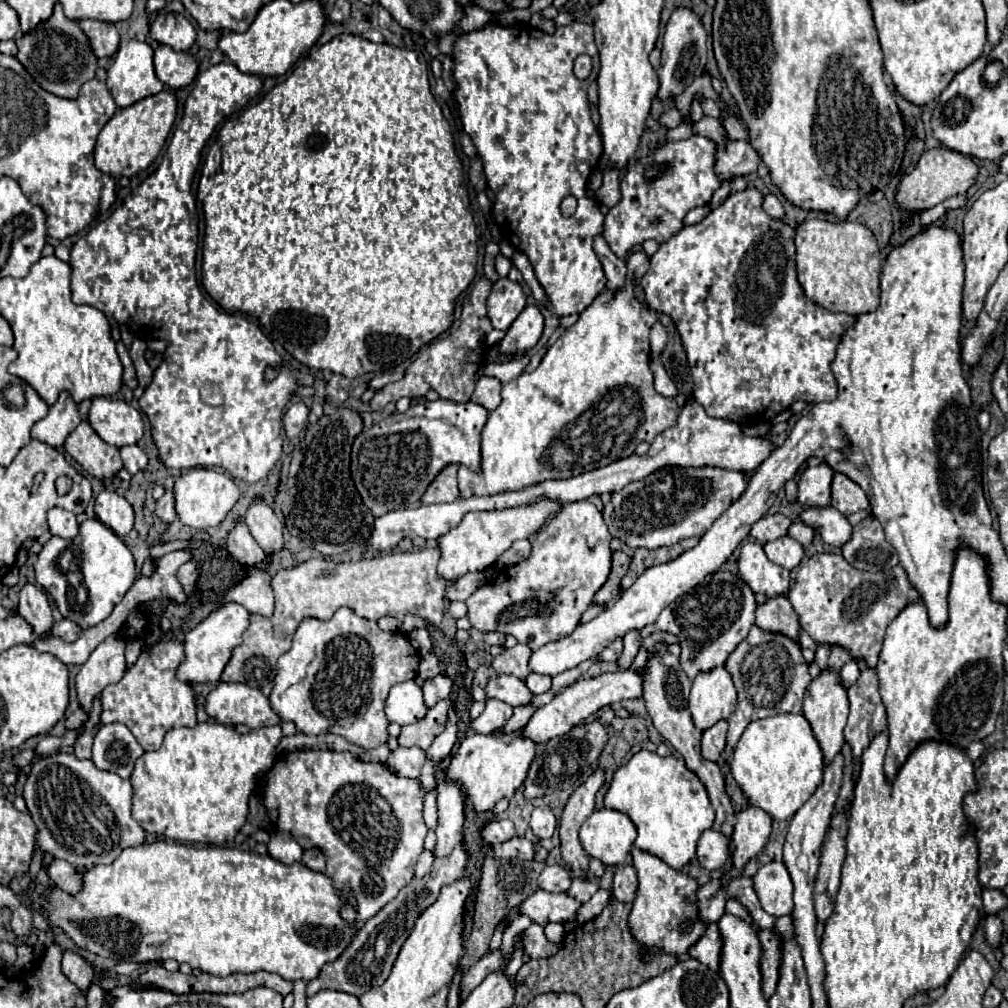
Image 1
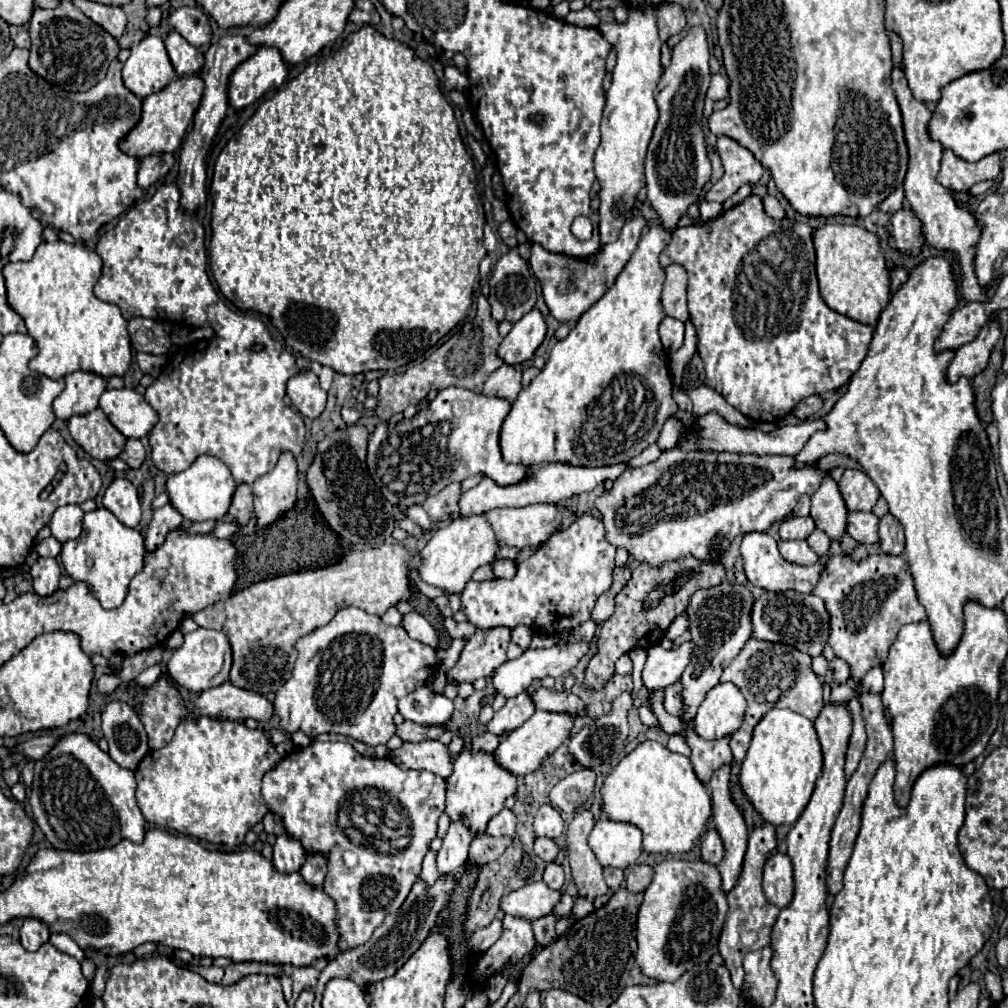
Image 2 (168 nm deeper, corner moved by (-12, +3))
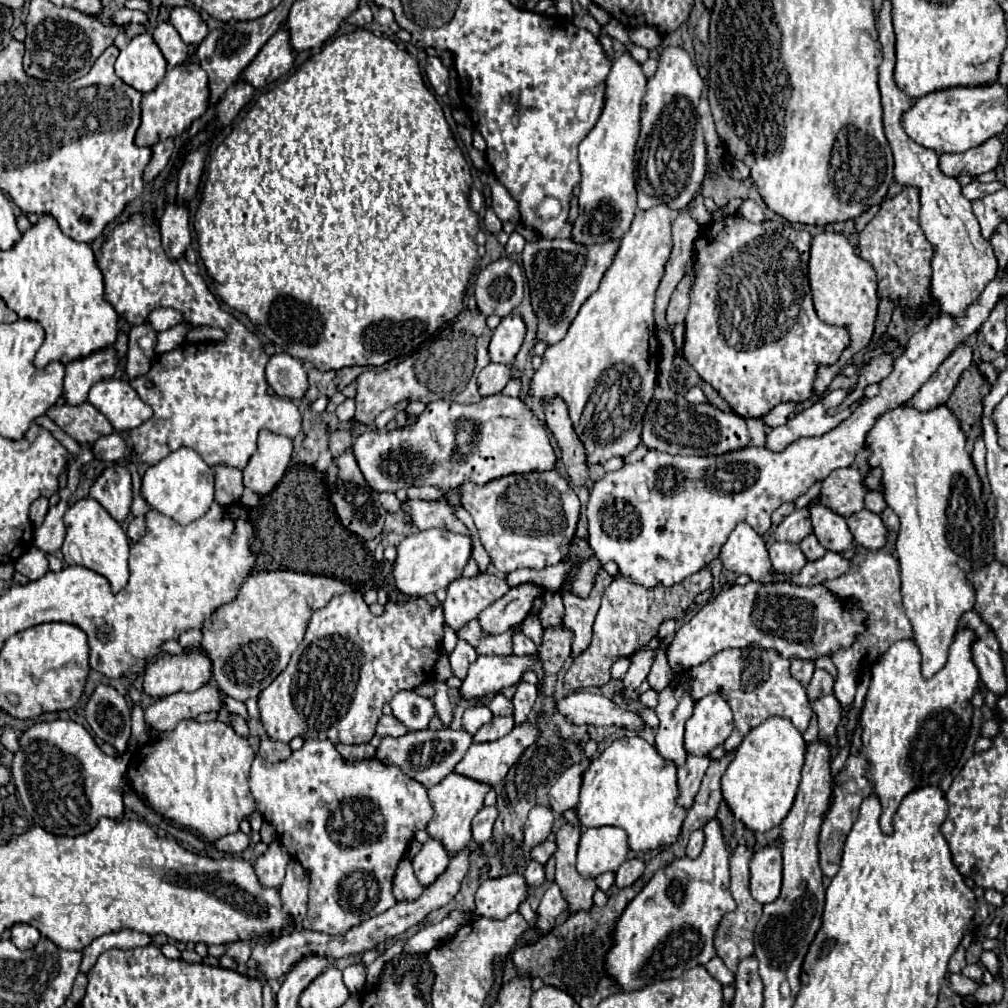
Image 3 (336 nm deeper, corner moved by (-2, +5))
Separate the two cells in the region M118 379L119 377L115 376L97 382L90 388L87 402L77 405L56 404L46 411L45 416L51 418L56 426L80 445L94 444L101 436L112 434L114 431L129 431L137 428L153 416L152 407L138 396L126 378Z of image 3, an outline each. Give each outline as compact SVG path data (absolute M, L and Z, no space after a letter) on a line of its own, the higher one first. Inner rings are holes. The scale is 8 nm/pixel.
M115 376L94 384L87 401L106 416L114 431L129 431L152 417L153 410L138 396L126 378L118 379Z
M88 401L77 405L66 403L56 404L46 411L45 416L51 418L56 426L60 427L60 429L70 435L71 438L74 438L80 445L94 444L101 436L106 436L114 432L114 427L108 419L106 419L106 416L103 416L102 413L100 413L97 408L94 408Z

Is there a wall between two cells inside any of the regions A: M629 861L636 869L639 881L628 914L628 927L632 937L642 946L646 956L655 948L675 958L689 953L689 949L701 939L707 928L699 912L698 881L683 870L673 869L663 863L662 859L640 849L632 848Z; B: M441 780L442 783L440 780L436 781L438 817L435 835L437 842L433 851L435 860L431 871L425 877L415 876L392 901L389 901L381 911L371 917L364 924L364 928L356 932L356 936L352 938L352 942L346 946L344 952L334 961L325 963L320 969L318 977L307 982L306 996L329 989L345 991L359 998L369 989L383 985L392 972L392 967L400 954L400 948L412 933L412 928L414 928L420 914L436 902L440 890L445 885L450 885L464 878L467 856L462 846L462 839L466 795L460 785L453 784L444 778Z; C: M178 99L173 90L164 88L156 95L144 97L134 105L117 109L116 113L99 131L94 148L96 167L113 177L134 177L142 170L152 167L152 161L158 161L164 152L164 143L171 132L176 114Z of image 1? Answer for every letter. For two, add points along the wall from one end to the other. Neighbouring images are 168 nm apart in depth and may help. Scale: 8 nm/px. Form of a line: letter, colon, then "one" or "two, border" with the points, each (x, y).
A: one
B: two, border (461, 842), (446, 856), (435, 858)
C: one

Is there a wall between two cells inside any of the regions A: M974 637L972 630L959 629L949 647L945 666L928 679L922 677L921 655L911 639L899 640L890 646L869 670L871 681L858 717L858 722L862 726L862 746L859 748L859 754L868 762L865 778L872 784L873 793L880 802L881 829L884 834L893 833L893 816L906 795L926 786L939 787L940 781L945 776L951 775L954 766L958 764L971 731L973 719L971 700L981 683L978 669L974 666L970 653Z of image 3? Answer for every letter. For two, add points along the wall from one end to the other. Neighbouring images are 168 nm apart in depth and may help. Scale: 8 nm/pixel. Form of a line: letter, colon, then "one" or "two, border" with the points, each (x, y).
A: one

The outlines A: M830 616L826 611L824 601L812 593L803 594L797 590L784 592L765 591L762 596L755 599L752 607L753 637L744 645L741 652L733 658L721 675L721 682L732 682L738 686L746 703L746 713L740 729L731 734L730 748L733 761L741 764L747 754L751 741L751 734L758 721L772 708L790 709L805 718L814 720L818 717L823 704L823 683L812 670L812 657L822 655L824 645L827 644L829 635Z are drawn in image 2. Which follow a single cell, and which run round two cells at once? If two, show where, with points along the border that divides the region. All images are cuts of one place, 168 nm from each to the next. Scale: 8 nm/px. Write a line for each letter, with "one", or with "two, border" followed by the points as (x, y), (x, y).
A: two, border (752, 637), (793, 645), (811, 657)

